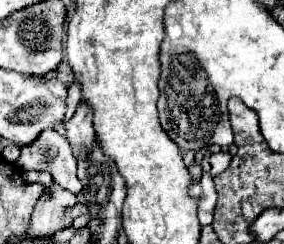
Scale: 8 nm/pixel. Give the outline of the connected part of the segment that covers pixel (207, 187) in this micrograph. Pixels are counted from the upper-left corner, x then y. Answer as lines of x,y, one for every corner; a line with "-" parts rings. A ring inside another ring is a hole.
202,176
200,186
202,186
202,196
198,198
198,218
200,218
200,224
206,226
212,222
212,212
216,206
216,190
214,190
212,178
208,176

